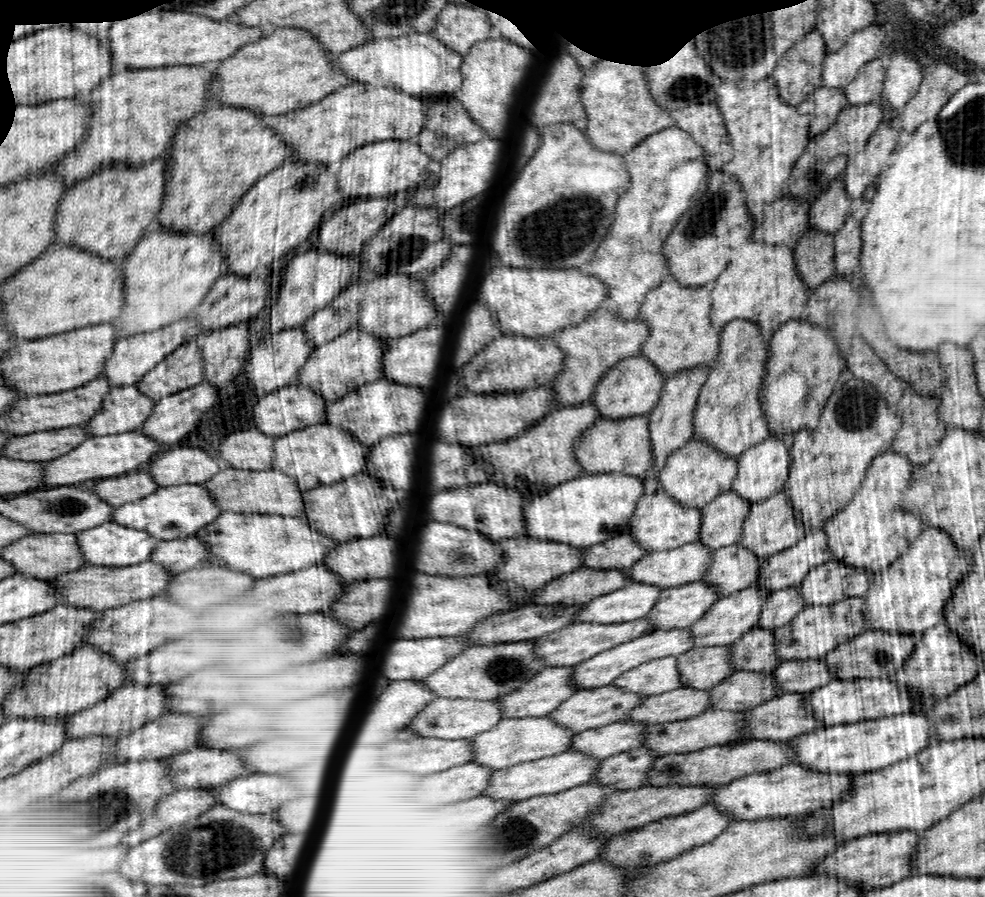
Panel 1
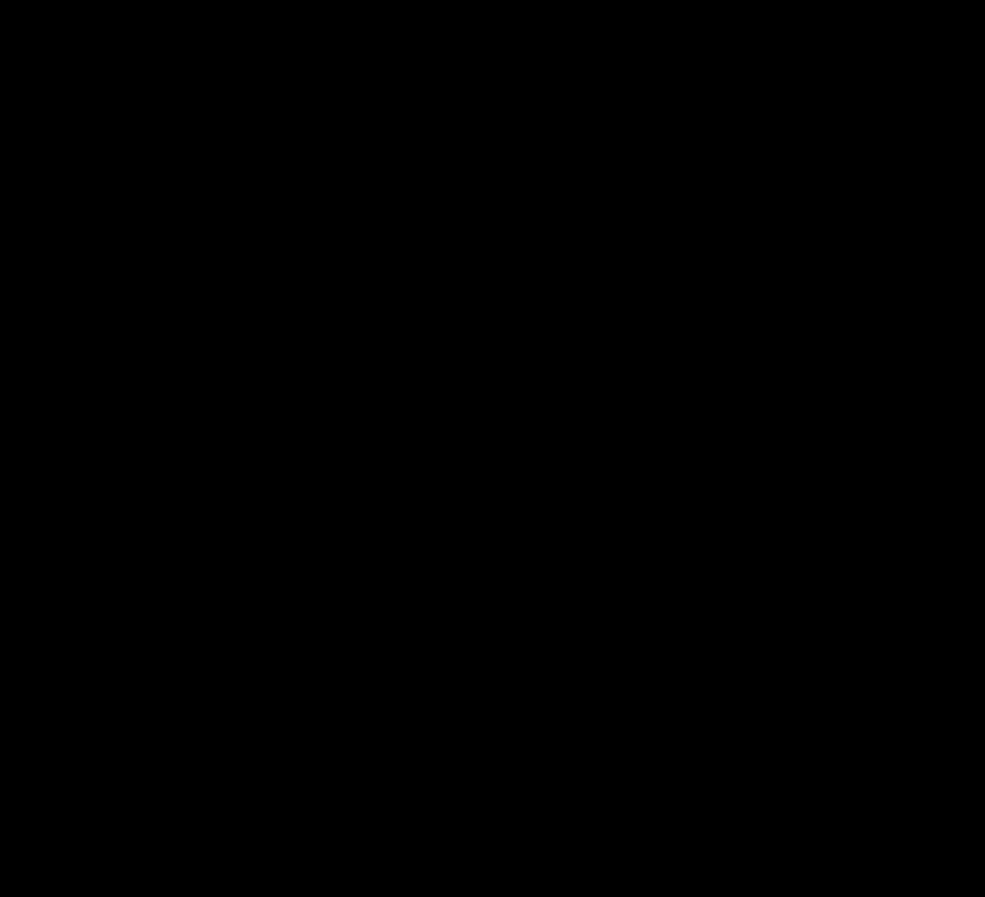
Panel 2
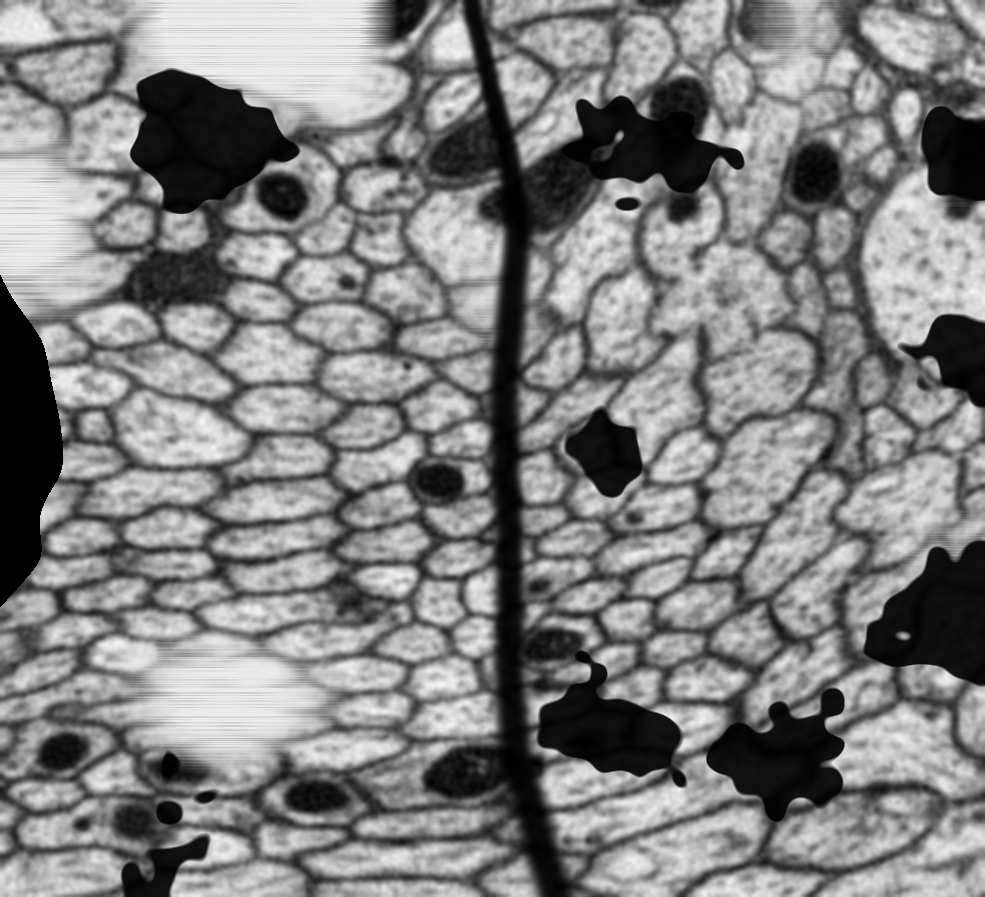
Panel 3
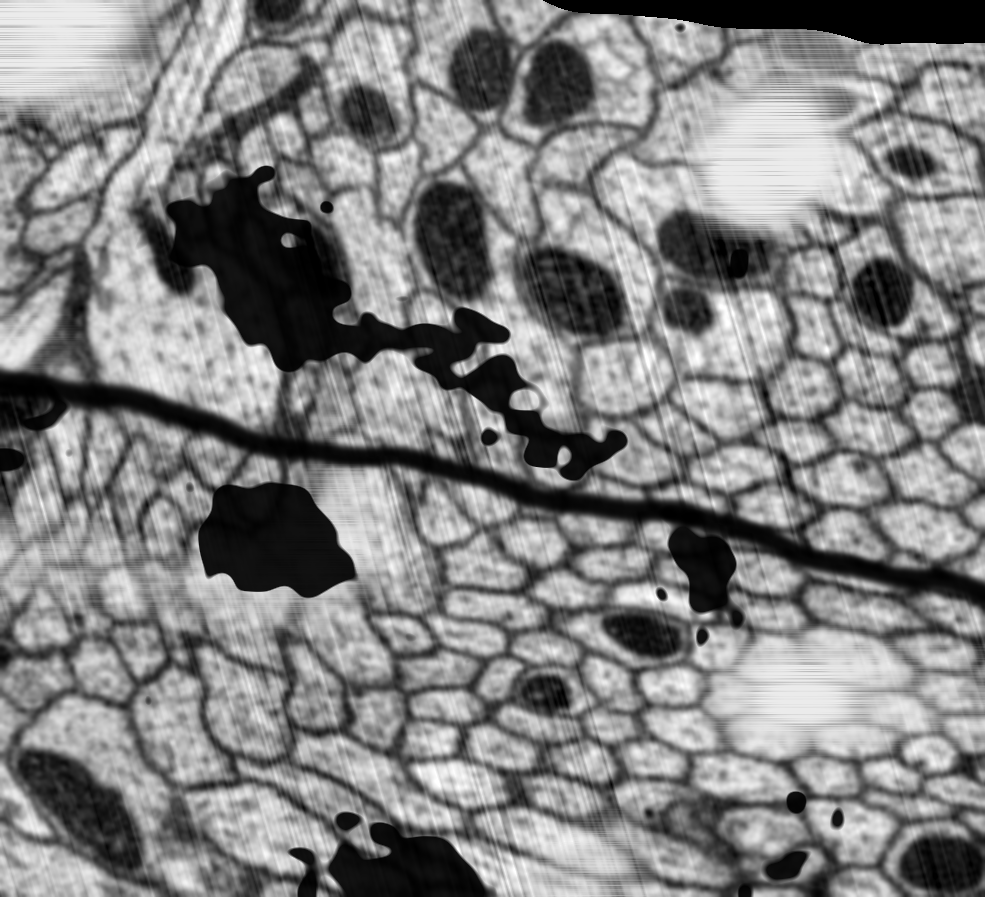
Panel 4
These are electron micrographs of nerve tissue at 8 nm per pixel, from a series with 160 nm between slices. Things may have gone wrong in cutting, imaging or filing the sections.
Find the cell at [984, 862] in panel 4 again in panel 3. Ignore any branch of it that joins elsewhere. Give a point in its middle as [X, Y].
[232, 766]

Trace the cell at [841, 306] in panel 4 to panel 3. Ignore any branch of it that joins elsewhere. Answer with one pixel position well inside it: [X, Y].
[331, 237]

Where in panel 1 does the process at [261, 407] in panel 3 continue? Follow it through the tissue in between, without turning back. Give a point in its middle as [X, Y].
[354, 509]

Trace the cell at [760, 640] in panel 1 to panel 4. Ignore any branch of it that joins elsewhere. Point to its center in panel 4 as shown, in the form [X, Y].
[495, 683]

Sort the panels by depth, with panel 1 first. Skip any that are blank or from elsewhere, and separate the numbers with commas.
1, 3, 4

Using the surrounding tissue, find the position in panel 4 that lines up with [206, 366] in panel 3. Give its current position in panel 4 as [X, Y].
[944, 483]

